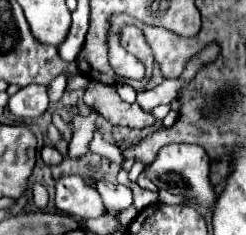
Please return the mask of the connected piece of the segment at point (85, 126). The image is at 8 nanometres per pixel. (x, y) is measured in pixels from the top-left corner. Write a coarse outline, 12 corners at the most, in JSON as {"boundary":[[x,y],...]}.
{"boundary":[[77,116],[68,156],[77,158],[89,150],[95,130],[93,116]]}

